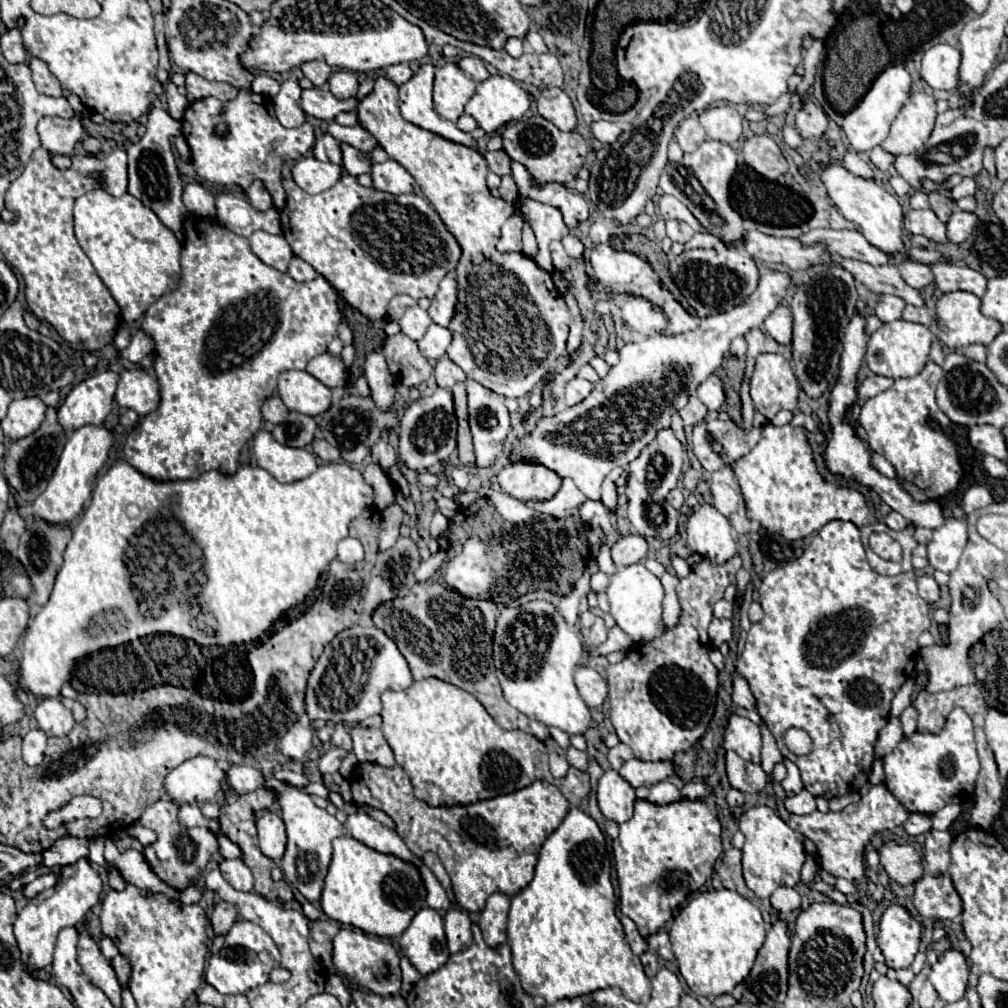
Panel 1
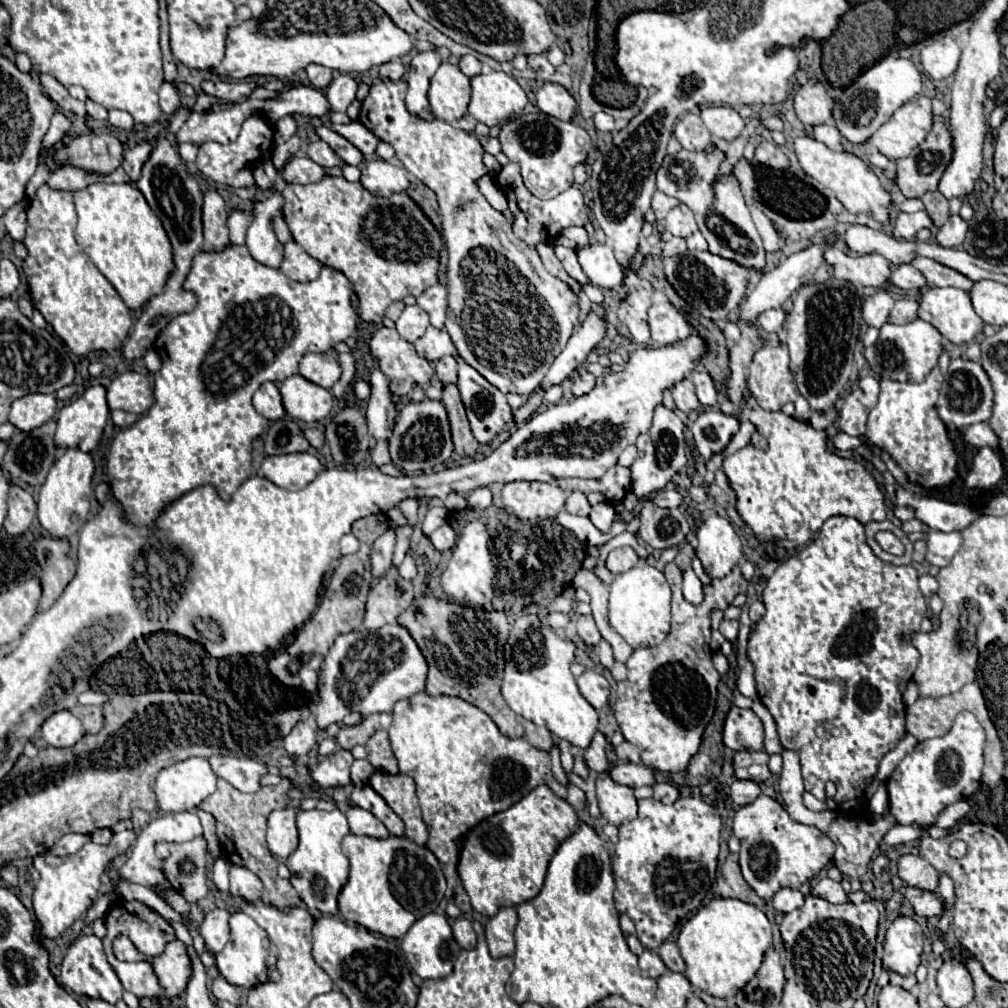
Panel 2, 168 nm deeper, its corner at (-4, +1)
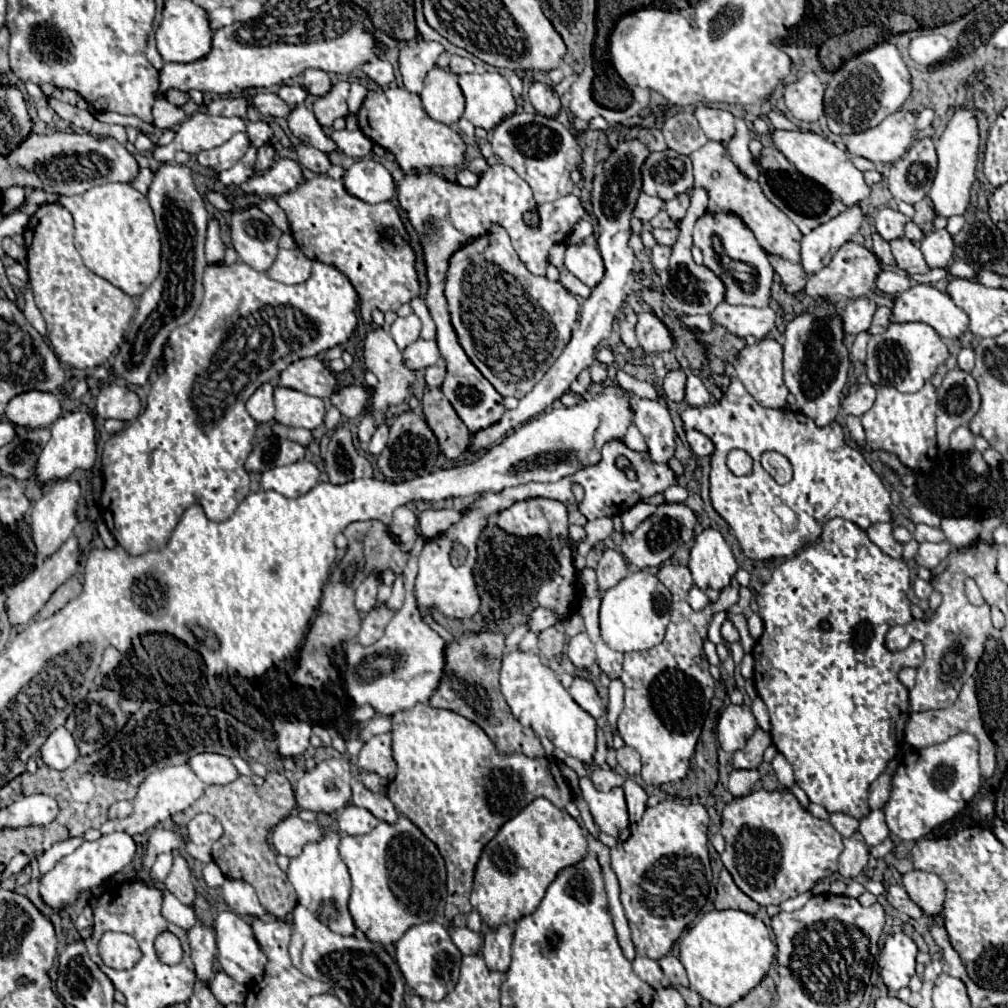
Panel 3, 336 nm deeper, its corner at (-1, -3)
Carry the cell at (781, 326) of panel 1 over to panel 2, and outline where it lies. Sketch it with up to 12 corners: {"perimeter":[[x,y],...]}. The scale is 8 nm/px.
{"perimeter":[[783,309],[765,311],[757,327],[779,333],[785,327],[787,313]]}

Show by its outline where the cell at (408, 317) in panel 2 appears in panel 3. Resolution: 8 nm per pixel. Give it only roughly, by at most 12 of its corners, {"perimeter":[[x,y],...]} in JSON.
{"perimeter":[[412,313],[392,323],[390,335],[400,349],[418,339],[422,323]]}

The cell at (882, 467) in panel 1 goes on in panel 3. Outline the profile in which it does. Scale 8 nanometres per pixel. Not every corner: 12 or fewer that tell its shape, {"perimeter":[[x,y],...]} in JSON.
{"perimeter":[[860,385],[840,407],[842,415],[860,417],[872,407],[876,389]]}

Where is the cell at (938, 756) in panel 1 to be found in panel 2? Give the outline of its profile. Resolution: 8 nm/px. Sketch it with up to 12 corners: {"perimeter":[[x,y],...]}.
{"perimeter":[[969,711],[887,779],[901,825],[929,827],[981,785],[983,727]]}

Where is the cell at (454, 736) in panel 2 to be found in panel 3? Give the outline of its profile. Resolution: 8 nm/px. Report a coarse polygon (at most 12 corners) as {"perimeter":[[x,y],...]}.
{"perimeter":[[392,715],[388,799],[446,859],[468,915],[484,845],[536,797],[556,761],[500,757],[470,719]]}

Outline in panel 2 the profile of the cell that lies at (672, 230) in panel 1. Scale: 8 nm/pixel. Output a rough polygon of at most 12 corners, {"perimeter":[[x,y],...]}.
{"perimeter":[[685,205],[665,217],[675,237],[687,239],[697,231],[695,217]]}

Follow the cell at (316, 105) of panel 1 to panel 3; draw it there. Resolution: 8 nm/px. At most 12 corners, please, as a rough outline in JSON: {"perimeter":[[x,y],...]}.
{"perimeter":[[276,93],[250,99],[262,115],[286,117],[290,107]]}

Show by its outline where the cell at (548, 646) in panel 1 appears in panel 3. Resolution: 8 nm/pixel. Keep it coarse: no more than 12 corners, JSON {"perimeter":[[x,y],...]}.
{"perimeter":[[504,655],[500,685],[524,727],[586,765],[596,721],[554,671]]}

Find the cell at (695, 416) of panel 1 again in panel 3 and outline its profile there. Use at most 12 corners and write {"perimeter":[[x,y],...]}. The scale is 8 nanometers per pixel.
{"perimeter":[[674,369],[664,377],[662,391],[674,403],[684,401],[686,373]]}

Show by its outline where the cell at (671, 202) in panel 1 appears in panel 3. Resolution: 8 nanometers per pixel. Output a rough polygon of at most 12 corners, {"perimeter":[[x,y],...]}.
{"perimeter":[[640,193],[632,215],[650,221],[662,207],[662,199]]}

